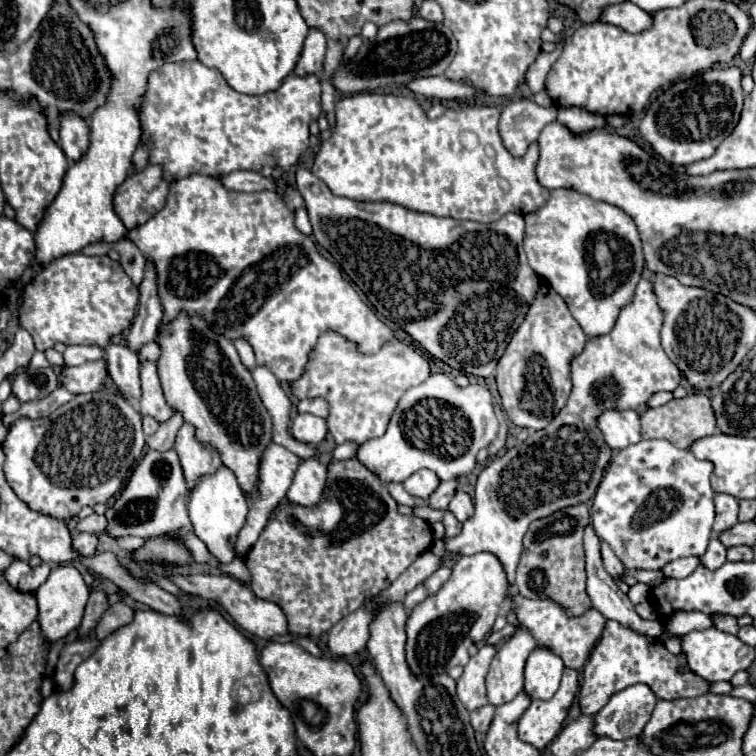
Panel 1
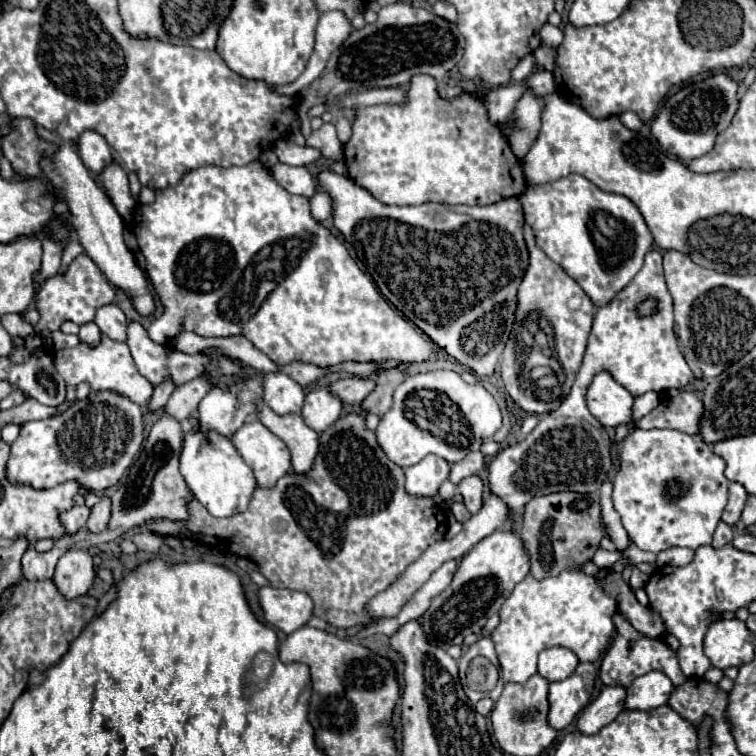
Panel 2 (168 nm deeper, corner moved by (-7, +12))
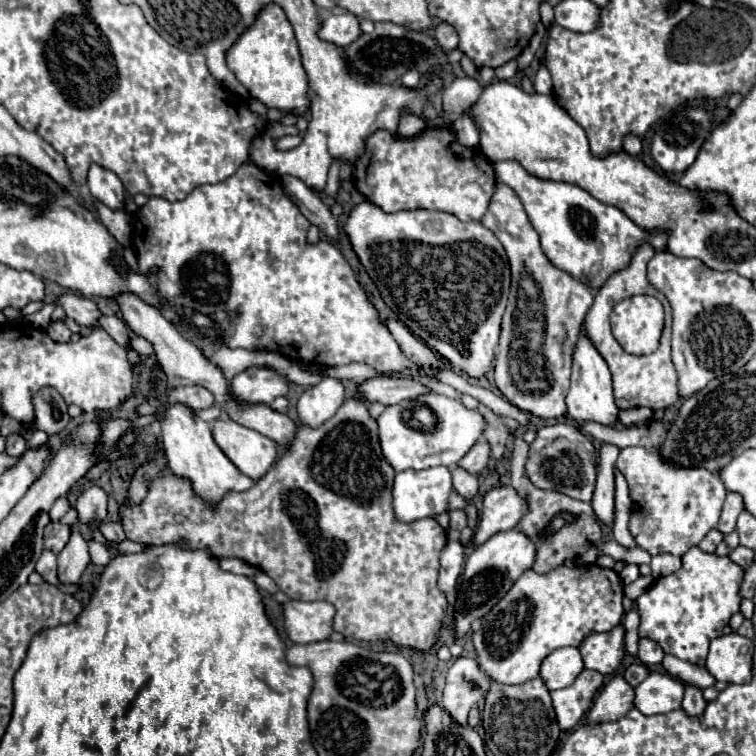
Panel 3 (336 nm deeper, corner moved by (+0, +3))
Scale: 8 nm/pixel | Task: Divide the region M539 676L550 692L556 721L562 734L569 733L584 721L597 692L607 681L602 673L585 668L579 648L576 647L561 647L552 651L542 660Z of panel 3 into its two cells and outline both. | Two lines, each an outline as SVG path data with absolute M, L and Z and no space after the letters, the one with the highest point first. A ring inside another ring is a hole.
M561 647L540 664L539 676L549 692L568 687L585 669L579 648Z
M585 668L570 686L550 692L556 721L562 734L569 733L584 721L597 692L606 681L607 677L602 673Z

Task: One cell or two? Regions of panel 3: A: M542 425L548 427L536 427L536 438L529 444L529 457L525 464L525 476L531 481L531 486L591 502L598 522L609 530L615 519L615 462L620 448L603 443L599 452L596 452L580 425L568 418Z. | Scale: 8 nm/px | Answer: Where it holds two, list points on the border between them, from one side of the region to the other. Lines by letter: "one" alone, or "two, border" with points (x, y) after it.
A: two, border (598, 452), (596, 478), (591, 501)

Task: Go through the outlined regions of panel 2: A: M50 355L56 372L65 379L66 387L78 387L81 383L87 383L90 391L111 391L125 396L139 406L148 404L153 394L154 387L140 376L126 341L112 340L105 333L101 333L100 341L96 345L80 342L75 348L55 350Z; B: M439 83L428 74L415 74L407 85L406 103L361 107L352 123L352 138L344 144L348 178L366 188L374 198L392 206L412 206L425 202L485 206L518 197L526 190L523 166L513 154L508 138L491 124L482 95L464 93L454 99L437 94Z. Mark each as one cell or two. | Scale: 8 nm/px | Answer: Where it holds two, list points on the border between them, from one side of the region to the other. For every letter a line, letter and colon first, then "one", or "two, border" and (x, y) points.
A: one
B: one

